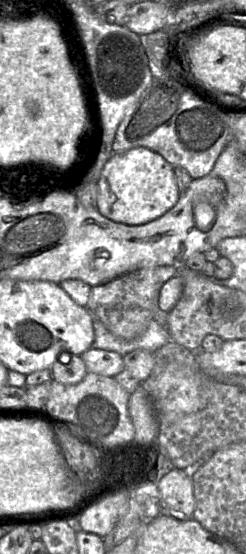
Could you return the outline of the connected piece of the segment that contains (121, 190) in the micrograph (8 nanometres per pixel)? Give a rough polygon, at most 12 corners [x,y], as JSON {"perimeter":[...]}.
{"perimeter":[[145,147],[113,153],[98,212],[142,225],[180,197],[173,166]]}

